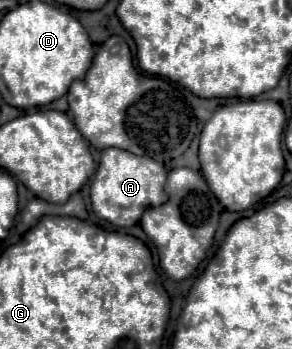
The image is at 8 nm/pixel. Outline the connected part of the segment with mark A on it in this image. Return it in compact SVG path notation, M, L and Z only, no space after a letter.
M105 148L91 182L93 212L117 228L135 226L147 208L155 208L167 202L167 194L163 192L165 180L167 170L161 162L149 156L135 156L121 148Z

